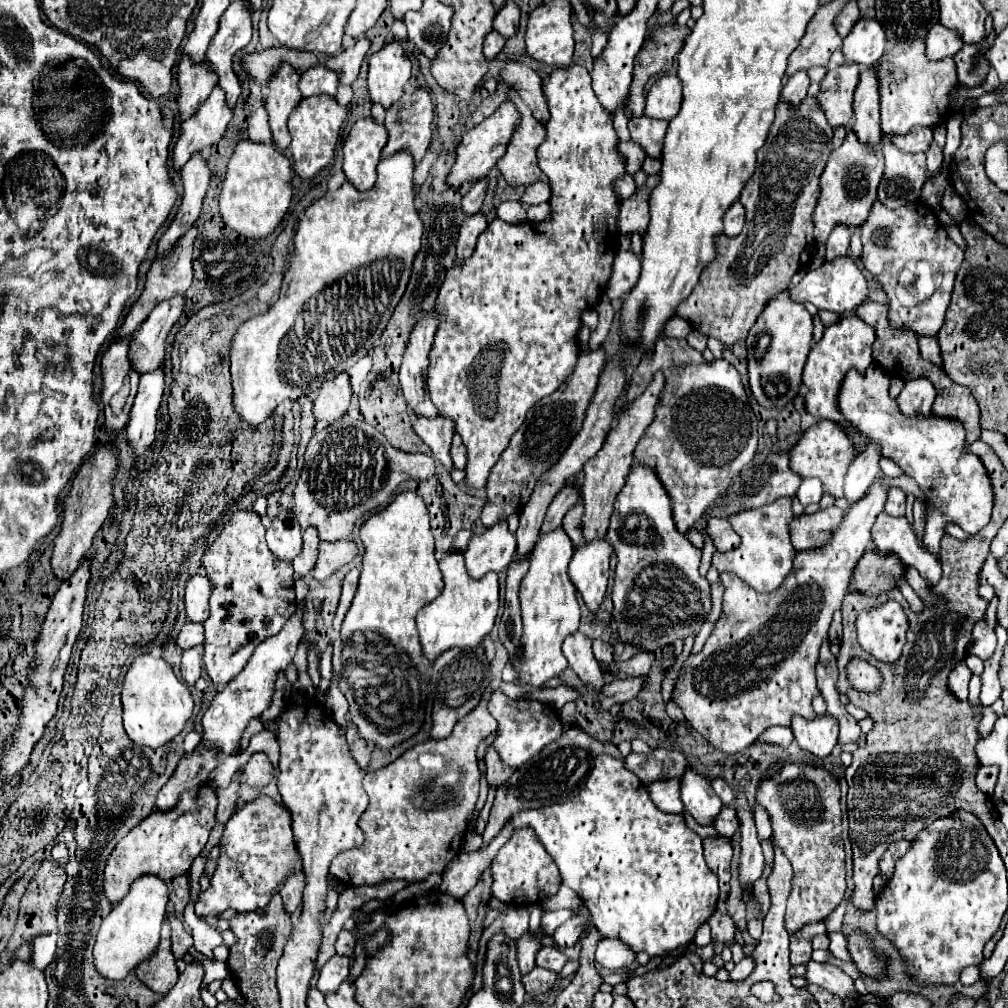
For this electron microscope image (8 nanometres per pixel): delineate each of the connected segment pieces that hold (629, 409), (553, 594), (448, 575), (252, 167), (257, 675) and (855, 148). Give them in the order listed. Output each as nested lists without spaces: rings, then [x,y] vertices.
[[[656,372],[654,380],[648,384],[644,394],[640,394],[634,402],[626,404],[618,412],[616,426],[608,432],[604,446],[598,450],[596,456],[592,456],[584,466],[584,482],[582,482],[582,496],[584,496],[584,538],[586,542],[594,538],[604,538],[608,530],[608,520],[614,510],[614,498],[620,492],[620,488],[626,482],[626,476],[634,464],[634,448],[638,440],[644,436],[646,428],[654,420],[654,408],[660,400],[660,394],[664,390],[664,372]]]
[[[556,528],[552,532],[542,534],[530,554],[530,568],[520,586],[520,606],[522,606],[522,622],[524,622],[524,634],[522,634],[524,654],[520,656],[520,660],[514,658],[512,664],[520,672],[522,680],[532,686],[542,686],[546,680],[558,676],[568,666],[568,662],[562,654],[562,642],[566,636],[576,632],[578,624],[580,624],[578,590],[572,584],[572,580],[568,578],[568,562],[570,562],[572,554],[574,554],[574,546],[572,546],[572,540],[568,538],[568,534],[564,532],[564,528]]]
[[[450,550],[446,558],[440,560],[440,570],[444,576],[444,592],[428,606],[424,606],[416,618],[420,642],[424,654],[432,662],[440,652],[460,646],[474,648],[482,642],[482,638],[492,630],[496,614],[498,614],[498,574],[486,574],[474,580],[464,566],[464,556],[460,550]]]
[[[240,142],[230,158],[228,172],[220,194],[220,214],[232,230],[246,238],[262,240],[270,236],[282,222],[292,200],[292,164],[276,148],[268,144]]]
[[[298,602],[296,612],[288,618],[284,628],[276,636],[262,640],[260,646],[256,646],[254,656],[246,664],[246,668],[234,680],[230,680],[226,686],[222,686],[222,690],[216,694],[216,698],[212,700],[210,708],[206,710],[206,714],[202,718],[202,728],[204,728],[202,744],[204,746],[216,746],[226,754],[234,754],[248,722],[254,716],[262,714],[270,706],[278,674],[292,664],[296,648],[298,648],[300,640],[304,638],[304,610],[306,610],[304,602]]]
[[[848,130],[844,144],[832,152],[832,160],[828,160],[822,176],[820,176],[820,198],[816,204],[816,210],[812,214],[812,224],[814,224],[814,238],[818,242],[826,242],[828,234],[836,224],[846,224],[846,226],[860,226],[868,212],[870,206],[876,200],[876,188],[884,172],[884,156],[882,152],[872,152],[870,148],[864,148],[860,140],[856,140],[856,134]]]

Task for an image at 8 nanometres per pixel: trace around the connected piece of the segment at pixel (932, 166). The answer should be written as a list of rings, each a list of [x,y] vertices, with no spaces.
[[[932,144],[932,148],[926,152],[928,156],[928,172],[936,174],[942,168],[942,148],[938,148],[938,144]]]

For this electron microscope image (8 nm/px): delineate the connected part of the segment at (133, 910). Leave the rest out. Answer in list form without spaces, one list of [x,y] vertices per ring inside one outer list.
[[[146,874],[132,884],[130,892],[104,918],[100,932],[96,936],[94,964],[104,978],[124,978],[132,968],[136,968],[140,962],[146,960],[146,956],[150,956],[156,950],[156,944],[160,940],[160,924],[166,914],[166,904],[168,888],[162,878]]]

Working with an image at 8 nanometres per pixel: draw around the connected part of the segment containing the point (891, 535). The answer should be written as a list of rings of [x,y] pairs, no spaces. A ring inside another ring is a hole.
[[[880,512],[872,528],[872,542],[882,552],[900,554],[902,562],[906,566],[914,566],[930,586],[938,584],[942,576],[940,562],[936,560],[936,556],[932,556],[916,544],[914,530],[904,516],[892,518],[886,512]]]

